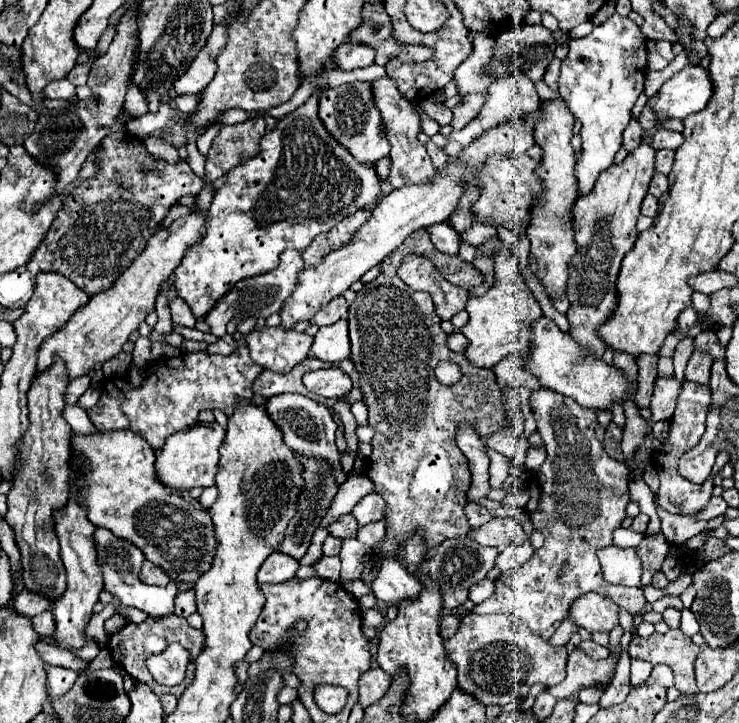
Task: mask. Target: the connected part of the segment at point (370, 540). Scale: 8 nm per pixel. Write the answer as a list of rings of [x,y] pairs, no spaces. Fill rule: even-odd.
[[[378,520],[378,522],[372,522],[372,524],[368,524],[368,526],[360,526],[356,538],[358,538],[362,544],[374,546],[374,544],[380,542],[384,536],[386,536],[386,520]]]

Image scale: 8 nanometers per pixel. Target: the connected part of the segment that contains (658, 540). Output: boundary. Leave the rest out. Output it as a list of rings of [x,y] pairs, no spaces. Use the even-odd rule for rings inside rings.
[[[658,532],[654,536],[644,536],[640,546],[636,548],[636,552],[642,560],[642,570],[660,572],[664,560],[670,554],[670,548],[672,548],[672,544],[666,540],[666,536],[662,532]]]

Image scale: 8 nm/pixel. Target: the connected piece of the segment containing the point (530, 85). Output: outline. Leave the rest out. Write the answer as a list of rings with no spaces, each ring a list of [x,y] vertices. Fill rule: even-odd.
[[[508,74],[506,78],[498,78],[488,88],[488,98],[486,98],[486,104],[480,110],[480,114],[470,124],[466,124],[460,132],[452,132],[448,144],[442,150],[448,156],[456,156],[462,148],[466,148],[472,140],[476,140],[482,132],[486,132],[494,124],[500,124],[502,120],[522,120],[522,116],[530,116],[534,112],[534,108],[538,108],[538,94],[536,94],[534,82],[528,76],[524,76],[524,74]]]

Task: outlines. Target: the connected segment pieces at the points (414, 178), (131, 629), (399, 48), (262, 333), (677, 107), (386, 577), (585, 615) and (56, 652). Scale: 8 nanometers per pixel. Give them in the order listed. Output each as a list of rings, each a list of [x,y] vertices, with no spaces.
[[[384,76],[374,84],[374,100],[378,104],[378,110],[380,110],[380,116],[382,116],[382,122],[388,130],[388,140],[390,140],[390,158],[392,158],[392,168],[390,168],[390,174],[388,174],[388,184],[392,188],[400,188],[400,186],[406,186],[406,184],[420,184],[420,182],[426,182],[430,180],[430,176],[434,176],[436,168],[432,166],[432,160],[426,152],[426,148],[418,142],[418,134],[422,132],[422,126],[420,126],[420,114],[418,110],[412,106],[410,100],[406,100],[392,78]]]
[[[174,614],[174,616],[166,616],[166,620],[150,620],[150,618],[146,618],[142,624],[126,624],[120,632],[116,632],[116,634],[110,636],[110,640],[108,640],[108,650],[110,650],[112,660],[114,660],[126,674],[130,674],[130,676],[132,676],[134,680],[138,680],[140,684],[150,686],[152,692],[164,694],[164,692],[172,692],[172,688],[160,686],[160,684],[150,676],[150,672],[148,672],[148,668],[146,668],[146,658],[152,656],[154,652],[166,650],[172,642],[182,644],[182,646],[190,652],[190,664],[188,664],[188,670],[186,670],[186,678],[184,678],[184,682],[182,682],[182,692],[184,692],[184,688],[186,688],[186,686],[192,682],[192,678],[194,678],[196,656],[198,656],[198,652],[202,650],[202,630],[194,630],[184,618],[180,618],[180,616]]]
[[[364,4],[362,8],[362,26],[350,34],[352,42],[370,44],[376,50],[376,64],[386,66],[388,60],[398,58],[406,64],[428,60],[434,50],[428,46],[402,44],[394,38],[390,16],[382,4]]]
[[[282,328],[254,330],[246,334],[244,340],[248,344],[252,360],[262,368],[278,374],[290,372],[296,364],[306,360],[314,342],[314,338],[304,332],[286,332]]]
[[[686,66],[674,74],[656,96],[650,98],[654,112],[666,112],[672,118],[686,118],[706,108],[714,94],[708,68]]]
[[[392,554],[384,556],[382,568],[376,580],[372,582],[372,590],[376,598],[396,606],[400,600],[414,598],[418,594],[418,588],[420,584],[412,576],[408,576],[406,566],[398,558],[394,558]]]
[[[590,592],[590,596],[582,596],[582,600],[570,608],[570,616],[590,632],[610,632],[618,626],[618,604],[614,604],[610,596]]]
[[[44,640],[38,642],[38,652],[42,654],[42,660],[46,660],[46,664],[52,664],[52,666],[62,666],[62,668],[70,668],[70,670],[82,670],[88,666],[86,662],[78,660],[72,652],[64,650],[64,648],[50,646]]]

